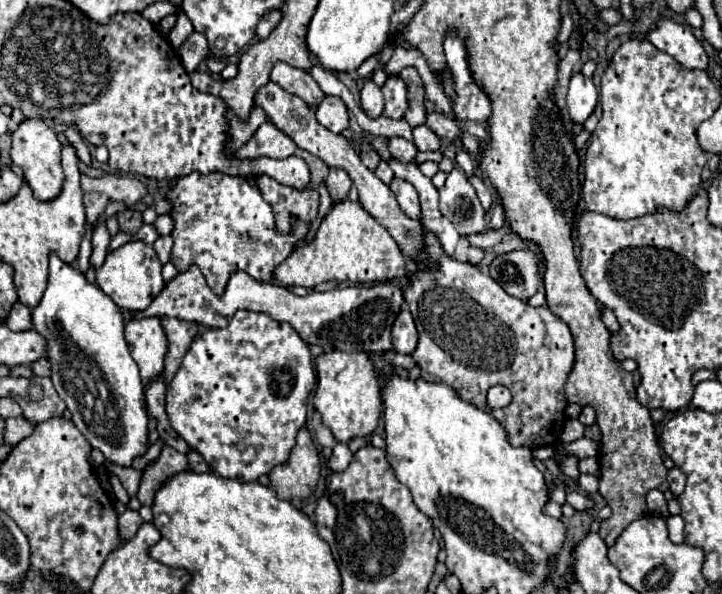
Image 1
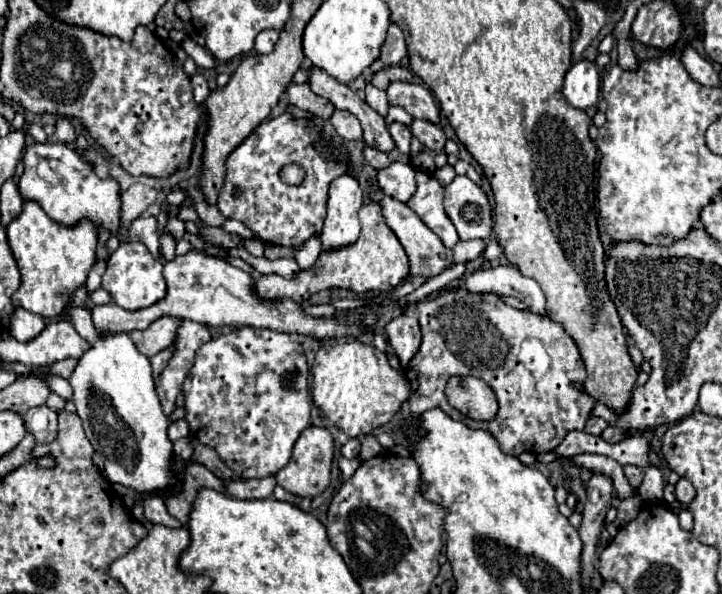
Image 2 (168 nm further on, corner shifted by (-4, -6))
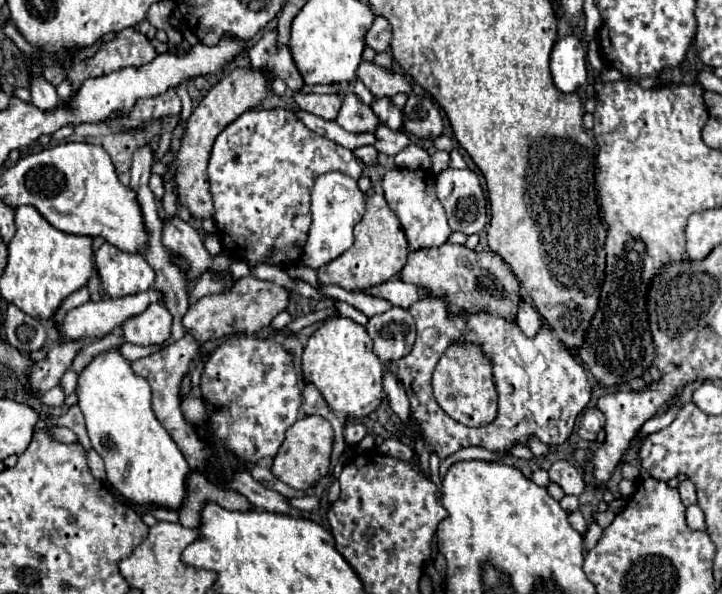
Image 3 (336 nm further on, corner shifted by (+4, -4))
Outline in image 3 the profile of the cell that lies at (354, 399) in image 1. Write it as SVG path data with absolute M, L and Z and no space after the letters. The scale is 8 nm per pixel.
M332 317L322 323L310 337L302 353L304 379L314 383L332 411L350 417L370 415L382 401L382 361L372 351L372 339L362 325L348 317Z

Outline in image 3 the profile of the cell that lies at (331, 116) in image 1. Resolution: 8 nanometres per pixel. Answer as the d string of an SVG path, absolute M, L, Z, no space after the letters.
M346 93L336 123L350 133L372 133L380 125L380 119L354 93Z

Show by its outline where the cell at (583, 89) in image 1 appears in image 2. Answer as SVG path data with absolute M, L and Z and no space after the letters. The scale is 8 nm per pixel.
M590 61L574 63L566 73L562 93L574 109L586 111L594 107L600 95L600 73L596 65Z

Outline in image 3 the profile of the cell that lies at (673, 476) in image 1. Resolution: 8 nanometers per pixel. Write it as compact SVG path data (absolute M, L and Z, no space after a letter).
M690 479L682 481L682 485L678 487L678 491L680 491L682 503L684 503L686 507L688 507L688 505L694 505L694 503L696 503L696 487L694 487L694 483L692 483Z

